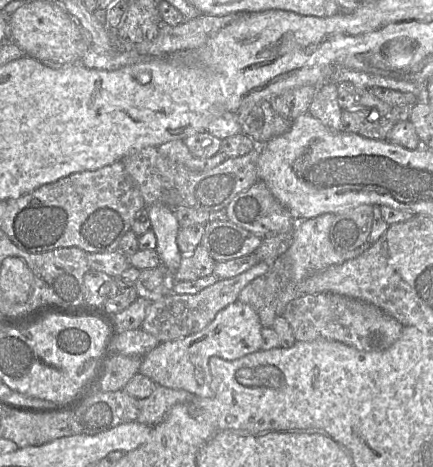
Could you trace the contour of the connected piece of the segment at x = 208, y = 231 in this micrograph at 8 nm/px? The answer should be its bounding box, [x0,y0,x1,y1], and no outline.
[200,221,263,262]

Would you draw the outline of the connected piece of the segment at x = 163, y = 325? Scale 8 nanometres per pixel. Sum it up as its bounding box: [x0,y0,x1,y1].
[141,261,269,343]

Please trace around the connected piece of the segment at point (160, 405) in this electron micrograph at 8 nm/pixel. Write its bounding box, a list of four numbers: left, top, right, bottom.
[139,385,196,426]

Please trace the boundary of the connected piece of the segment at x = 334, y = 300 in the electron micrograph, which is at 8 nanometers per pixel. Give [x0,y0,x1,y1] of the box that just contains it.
[282,293,404,352]

